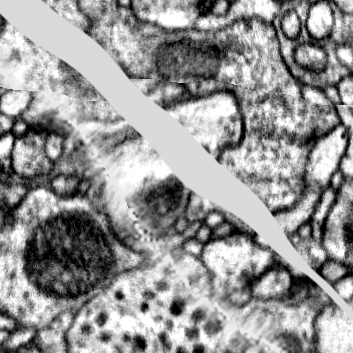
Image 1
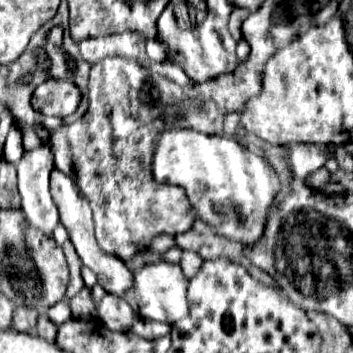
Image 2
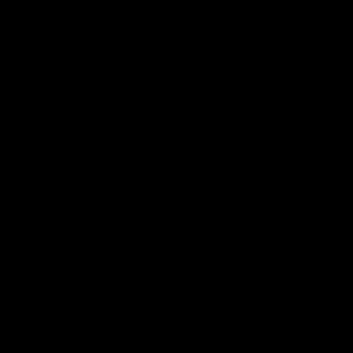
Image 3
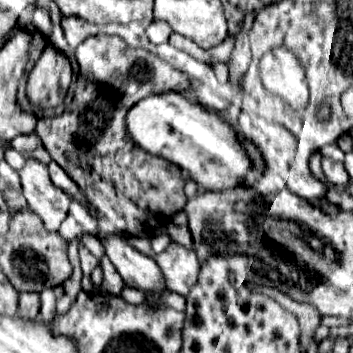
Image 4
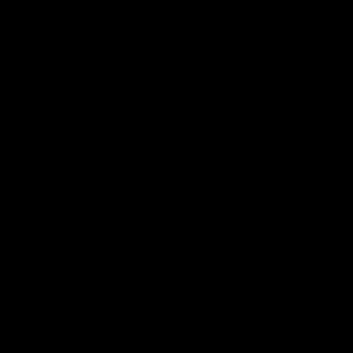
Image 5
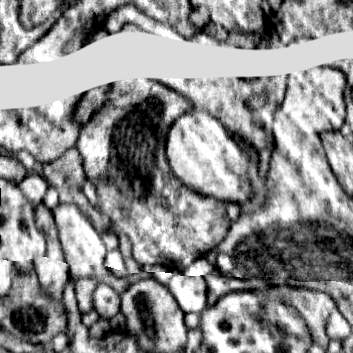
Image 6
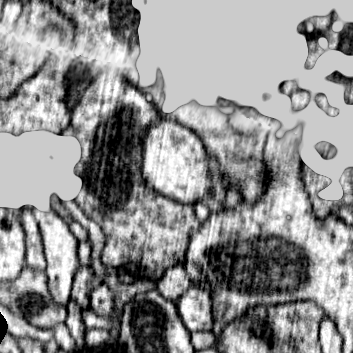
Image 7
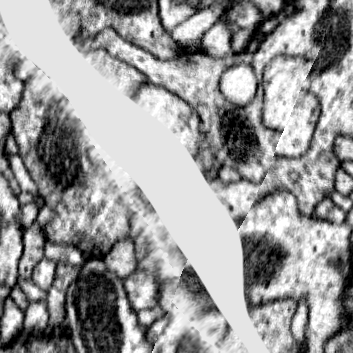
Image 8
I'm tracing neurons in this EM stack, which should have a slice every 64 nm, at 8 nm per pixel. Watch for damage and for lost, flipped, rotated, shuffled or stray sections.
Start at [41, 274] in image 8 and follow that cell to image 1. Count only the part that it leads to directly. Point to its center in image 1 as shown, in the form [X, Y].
[275, 284]

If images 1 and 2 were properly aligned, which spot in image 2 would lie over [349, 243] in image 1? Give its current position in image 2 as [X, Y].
[47, 286]

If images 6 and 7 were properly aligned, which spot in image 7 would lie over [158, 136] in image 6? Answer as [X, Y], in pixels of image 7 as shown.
[138, 148]

